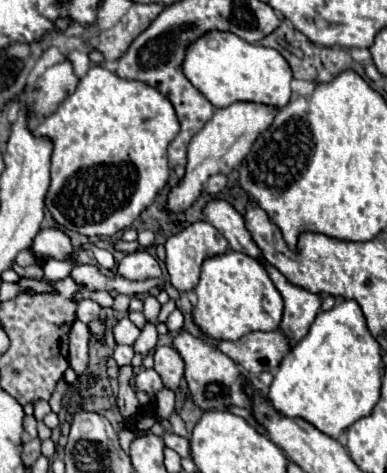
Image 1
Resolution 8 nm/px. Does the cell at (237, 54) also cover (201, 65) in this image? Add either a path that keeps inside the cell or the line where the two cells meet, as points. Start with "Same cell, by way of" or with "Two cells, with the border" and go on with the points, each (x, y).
Same cell, by way of (219, 61)

